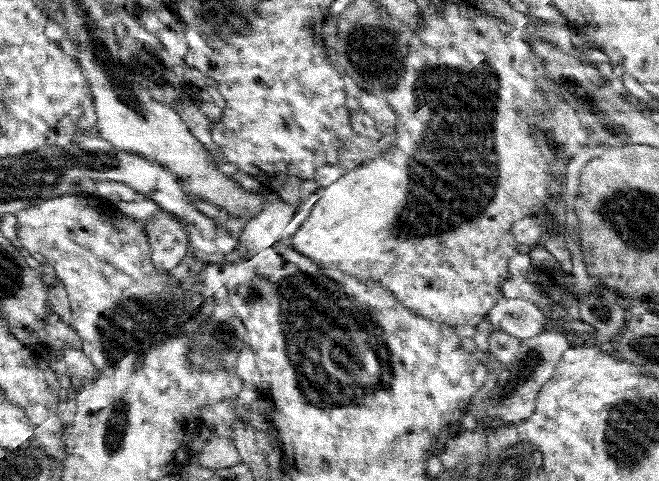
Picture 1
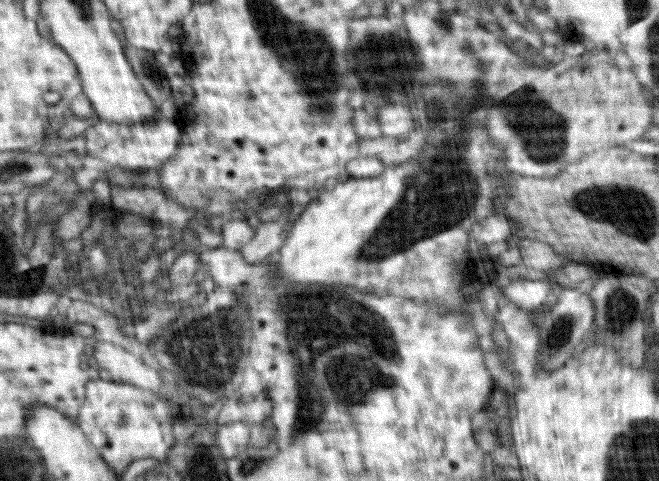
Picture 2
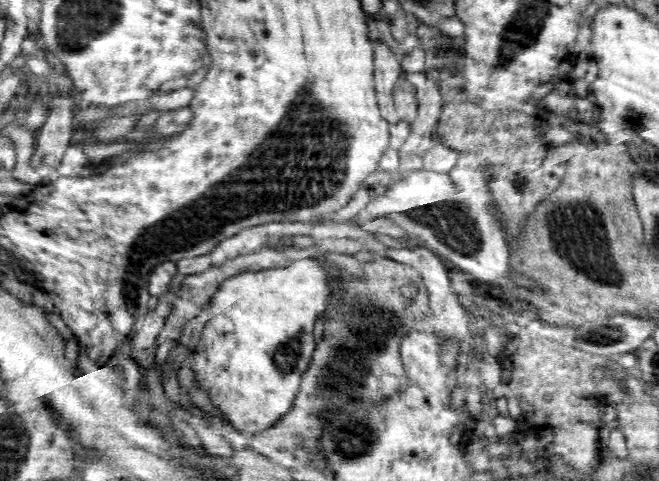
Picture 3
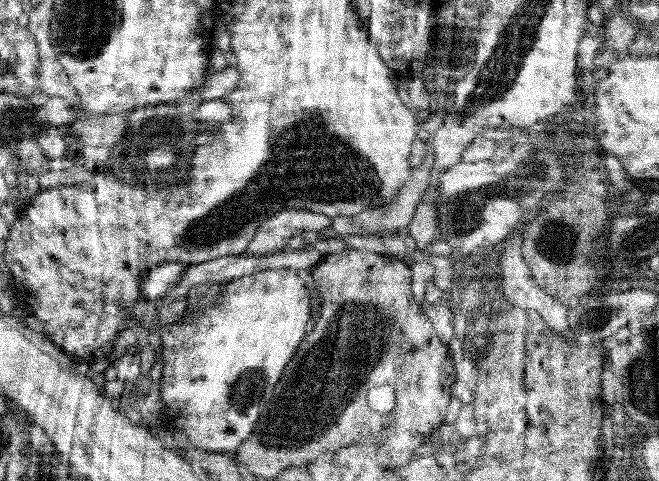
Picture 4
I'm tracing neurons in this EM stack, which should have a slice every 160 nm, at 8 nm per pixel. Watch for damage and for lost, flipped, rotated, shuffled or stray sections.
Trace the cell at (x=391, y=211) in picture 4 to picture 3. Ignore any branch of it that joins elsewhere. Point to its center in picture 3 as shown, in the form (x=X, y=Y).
(x=412, y=153)

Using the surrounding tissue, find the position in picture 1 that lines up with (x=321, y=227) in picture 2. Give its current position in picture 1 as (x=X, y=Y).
(x=322, y=225)

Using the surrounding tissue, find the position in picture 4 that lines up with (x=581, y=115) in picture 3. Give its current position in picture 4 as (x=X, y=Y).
(x=590, y=126)

